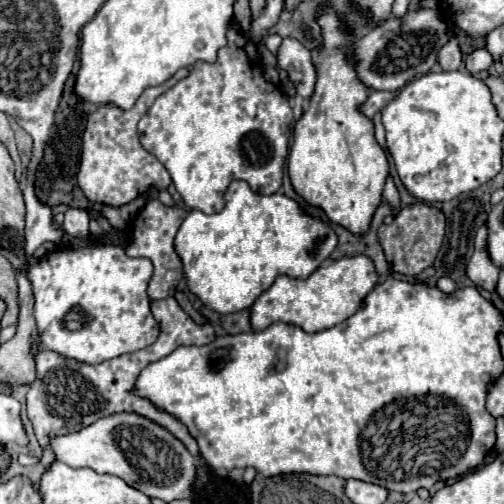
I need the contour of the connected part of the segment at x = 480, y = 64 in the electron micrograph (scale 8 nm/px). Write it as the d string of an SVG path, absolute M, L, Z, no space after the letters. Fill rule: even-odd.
M486 48L474 50L472 54L466 56L466 68L468 68L468 72L472 72L472 74L478 74L478 72L488 70L488 68L492 66L492 62L494 62L494 58L492 58L492 54L490 54Z

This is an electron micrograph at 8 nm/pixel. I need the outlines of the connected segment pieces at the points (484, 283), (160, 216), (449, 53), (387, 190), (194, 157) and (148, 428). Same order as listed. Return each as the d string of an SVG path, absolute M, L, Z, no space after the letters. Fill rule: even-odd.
M482 224L478 234L476 234L476 250L468 262L466 274L476 286L482 286L488 292L492 292L496 288L496 282L498 282L498 268L490 260L486 240L488 240L488 226Z
M150 200L138 214L138 218L132 222L134 234L132 234L132 242L130 246L126 246L126 254L132 258L148 258L154 266L154 274L152 280L148 284L148 296L152 300L158 298L166 298L172 296L184 270L182 270L182 258L178 256L176 248L174 248L174 238L176 232L182 224L182 220L186 218L186 210L184 208L168 208L164 206L160 200Z
M450 40L442 50L440 50L440 66L442 70L458 70L462 66L462 52L458 48L456 40Z
M388 176L388 180L386 180L386 186L384 186L384 200L390 202L390 204L396 208L396 212L398 212L398 208L400 208L400 196L398 196L398 190L396 190L396 186L394 186L392 176Z
M236 28L228 32L228 44L220 48L214 64L196 62L190 74L156 98L150 110L138 122L140 144L154 154L170 172L176 190L184 204L204 214L214 214L224 208L224 192L232 180L244 178L256 194L274 194L282 186L284 162L288 156L292 108L278 86L262 76L262 62L256 44Z
M126 412L120 416L108 416L76 434L54 438L52 446L60 462L72 468L88 466L96 472L118 476L150 498L160 498L164 502L192 498L192 486L196 480L192 454L168 430L142 416Z

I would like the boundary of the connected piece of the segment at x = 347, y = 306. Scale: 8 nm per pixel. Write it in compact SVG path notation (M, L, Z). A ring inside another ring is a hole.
M368 256L334 260L332 264L318 268L304 280L280 276L252 306L252 328L264 330L274 322L302 326L302 330L306 332L332 328L364 308L364 298L374 290L378 280L380 276L376 272L376 266Z

